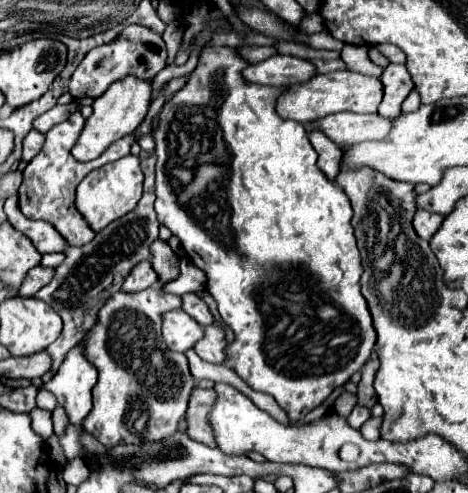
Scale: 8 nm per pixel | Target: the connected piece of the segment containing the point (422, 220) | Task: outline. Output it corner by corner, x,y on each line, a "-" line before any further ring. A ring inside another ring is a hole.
417,210
411,224
413,224
415,232
419,234
419,238
431,240
431,236
435,234
435,230
439,230
441,220
443,220
443,218
437,216
437,214
431,214
431,212
427,212
427,210

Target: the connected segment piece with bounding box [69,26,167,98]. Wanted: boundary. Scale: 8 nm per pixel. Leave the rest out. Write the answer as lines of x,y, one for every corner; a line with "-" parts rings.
127,26
123,30
123,34
119,34
117,42
103,44
103,46
93,48
91,52
87,52
87,56
81,60
81,64
77,66
77,70
71,76
69,92
73,98
83,98
83,96
99,98
101,94
105,94
105,90
113,82
117,82
129,74
143,78
143,80
155,78
157,72
161,72
165,68
165,60
167,60
167,50
165,50
165,42
159,34
155,34
153,30
141,28
141,26

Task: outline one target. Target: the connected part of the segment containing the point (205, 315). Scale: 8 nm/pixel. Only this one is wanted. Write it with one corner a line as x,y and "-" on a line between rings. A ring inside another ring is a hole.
197,294
183,296
183,312
187,312
201,328
207,328
213,322
213,316
211,316
207,304

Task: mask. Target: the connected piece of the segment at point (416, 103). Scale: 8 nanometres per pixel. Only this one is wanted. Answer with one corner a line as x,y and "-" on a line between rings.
414,88
402,103
401,109
402,112
413,112
417,110
417,108
419,108
420,105
420,96
416,92
416,89

